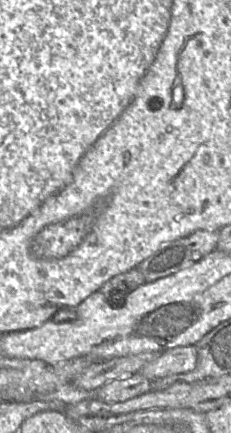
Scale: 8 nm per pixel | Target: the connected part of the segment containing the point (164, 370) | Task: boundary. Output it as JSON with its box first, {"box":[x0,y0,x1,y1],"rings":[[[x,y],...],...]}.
{"box":[139,345,198,381],"rings":[[[195,345],[181,346],[162,352],[147,363],[139,373],[151,381],[174,374],[183,374],[196,368],[198,354]]]}

